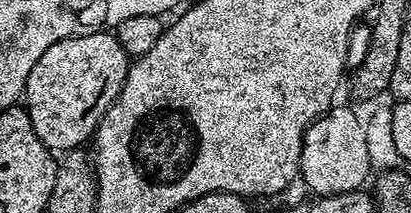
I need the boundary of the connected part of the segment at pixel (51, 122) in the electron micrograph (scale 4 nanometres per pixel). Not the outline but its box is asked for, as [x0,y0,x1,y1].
[23,31,130,151]

